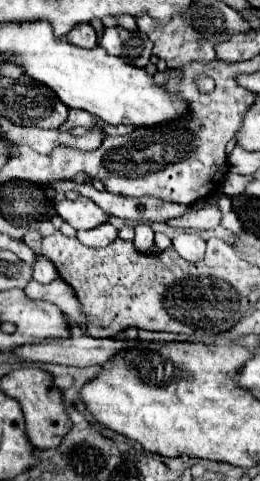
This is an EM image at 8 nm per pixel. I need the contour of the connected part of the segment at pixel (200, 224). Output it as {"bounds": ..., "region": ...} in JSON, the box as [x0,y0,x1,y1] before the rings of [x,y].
{"bounds":[166,206,220,230],"region":[[[206,206],[200,210],[192,210],[180,218],[172,218],[166,224],[174,226],[174,228],[196,228],[196,230],[212,230],[220,224],[220,210],[218,206]]]}

